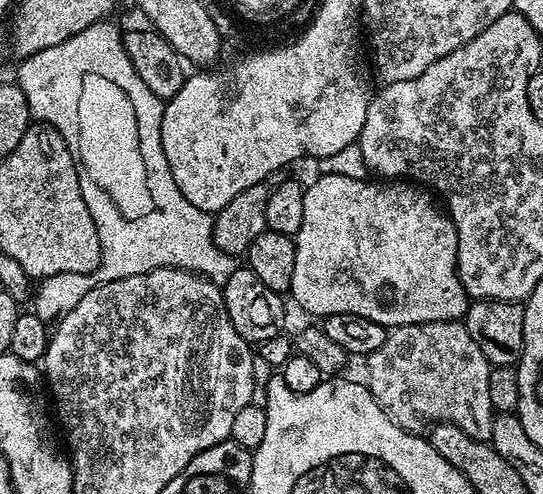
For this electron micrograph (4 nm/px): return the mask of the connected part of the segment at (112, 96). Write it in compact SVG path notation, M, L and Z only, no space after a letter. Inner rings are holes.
M104 20L85 28L85 32L77 32L77 36L69 36L65 44L57 44L53 48L45 48L45 52L37 52L33 56L22 59L19 65L19 78L17 84L21 92L25 94L25 100L29 102L29 112L36 123L51 126L64 138L68 145L69 152L76 164L77 176L80 178L81 194L84 197L85 205L89 208L89 213L93 216L93 223L97 226L97 235L100 236L100 262L99 267L91 274L74 274L65 272L61 275L49 276L42 279L33 290L33 313L48 324L58 323L60 318L64 318L93 288L97 288L106 282L113 280L125 280L125 276L137 276L157 268L177 268L178 270L188 270L194 274L201 274L211 282L225 283L229 280L231 273L236 270L237 262L232 255L221 252L213 244L213 218L201 208L193 208L185 196L181 196L181 188L177 188L177 180L173 180L173 172L169 172L169 160L165 160L165 152L161 148L161 116L165 105L164 99L153 96L149 88L145 88L145 80L137 76L133 64L127 55L125 38L122 33L111 30L112 23Z

